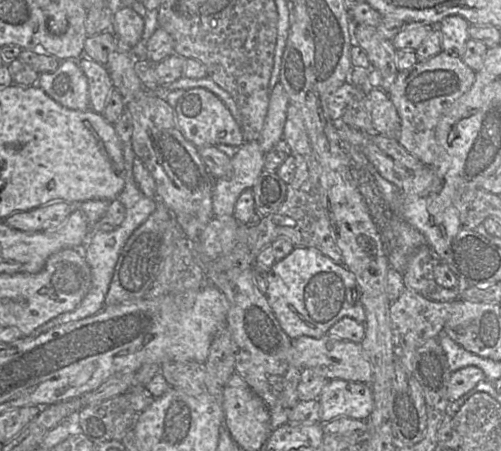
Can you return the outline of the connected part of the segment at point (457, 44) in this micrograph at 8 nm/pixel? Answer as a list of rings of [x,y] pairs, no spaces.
[[[449,16],[437,26],[442,34],[441,48],[445,53],[460,57],[465,51],[466,42],[470,38],[468,28],[470,24],[461,16]]]

